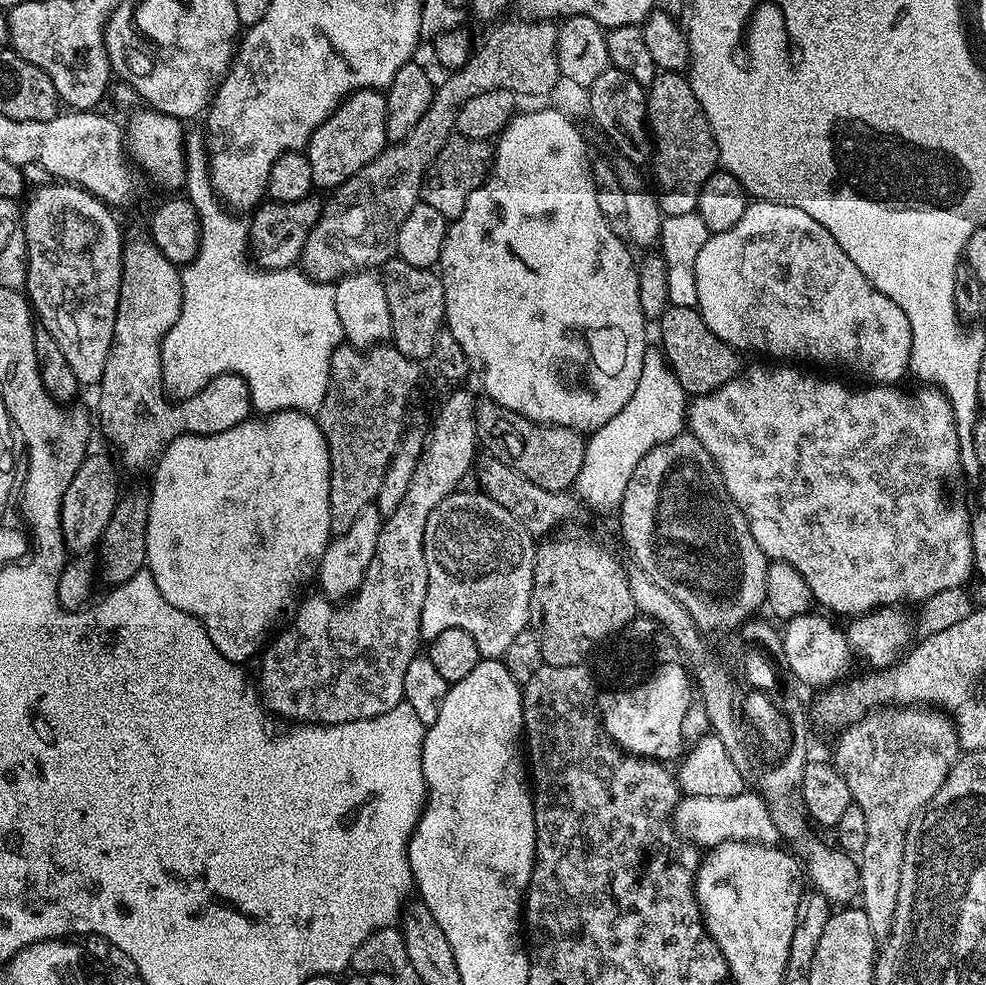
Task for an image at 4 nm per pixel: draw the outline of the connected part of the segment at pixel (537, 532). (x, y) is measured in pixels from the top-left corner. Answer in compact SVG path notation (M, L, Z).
M484 454L477 459L474 465L474 476L480 479L479 487L484 495L494 498L494 502L498 502L498 506L506 506L506 510L510 514L514 514L514 518L518 518L518 522L522 522L524 529L531 532L533 537L547 537L559 529L556 528L559 524L564 524L576 516L578 500L575 495L568 492L542 490L542 486L534 486L534 482L530 482L530 478L522 478L522 474L518 474L518 470L510 470L510 466L506 466L506 462L498 462L498 458L493 456Z

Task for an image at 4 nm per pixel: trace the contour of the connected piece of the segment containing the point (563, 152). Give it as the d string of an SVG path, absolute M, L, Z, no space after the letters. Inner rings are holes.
M545 107L537 112L521 111L512 117L495 141L492 167L486 183L474 190L470 198L466 198L462 214L448 225L446 242L442 246L438 265L446 298L444 318L446 329L465 351L471 371L476 376L480 375L480 384L484 387L483 395L487 399L514 414L522 414L527 420L539 424L557 424L581 434L591 434L606 426L606 422L610 422L610 418L614 418L614 414L618 414L618 410L622 410L622 406L630 402L630 394L634 394L638 386L638 374L642 374L646 351L646 319L639 302L639 271L637 261L632 261L633 249L626 243L625 237L610 230L610 222L606 222L602 209L598 207L590 155L588 156L588 148L584 145L584 136L559 109Z

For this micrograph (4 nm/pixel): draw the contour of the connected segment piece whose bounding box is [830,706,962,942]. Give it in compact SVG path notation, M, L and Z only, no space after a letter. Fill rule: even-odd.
M880 706L861 716L855 724L849 724L837 736L840 737L836 740L836 749L833 750L832 756L830 755L831 763L835 764L836 769L842 774L842 778L846 778L846 786L850 786L852 803L862 810L862 814L866 814L866 846L862 846L862 850L858 853L858 904L863 908L866 918L870 922L870 930L874 930L877 941L883 942L894 922L894 909L898 907L898 881L902 878L902 854L906 850L906 830L910 830L910 822L928 805L930 798L934 798L934 794L938 794L938 786L942 786L942 782L946 782L950 770L960 759L962 755L960 739L952 717L935 706Z

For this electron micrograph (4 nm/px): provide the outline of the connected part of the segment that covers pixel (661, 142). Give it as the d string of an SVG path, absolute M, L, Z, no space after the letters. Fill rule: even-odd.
M657 71L646 91L648 124L652 127L654 141L655 187L658 189L660 209L665 216L690 214L696 211L698 194L706 178L710 178L720 164L710 122L694 94L692 83L688 81L687 75L679 71Z

